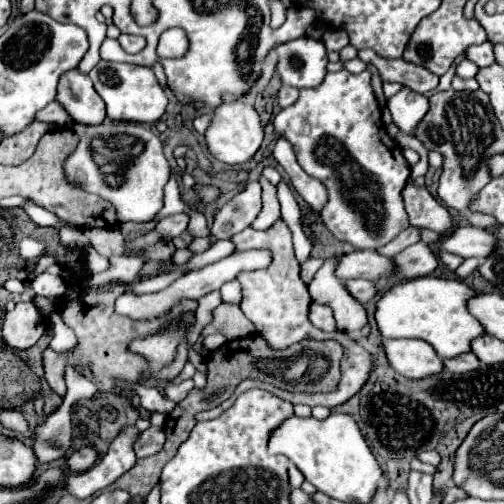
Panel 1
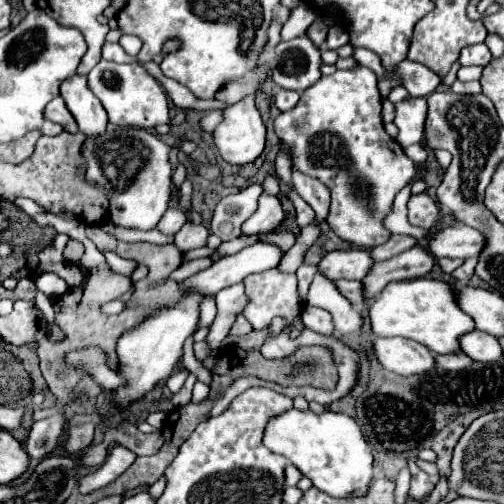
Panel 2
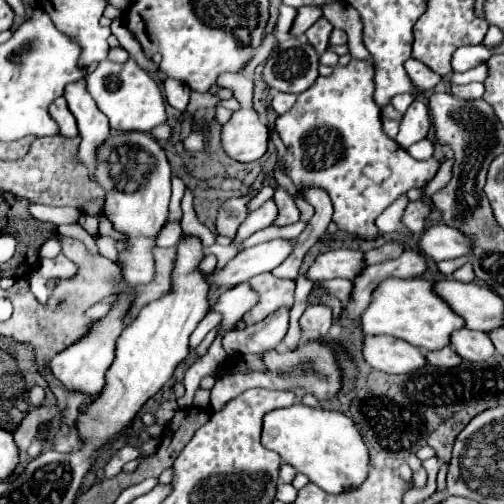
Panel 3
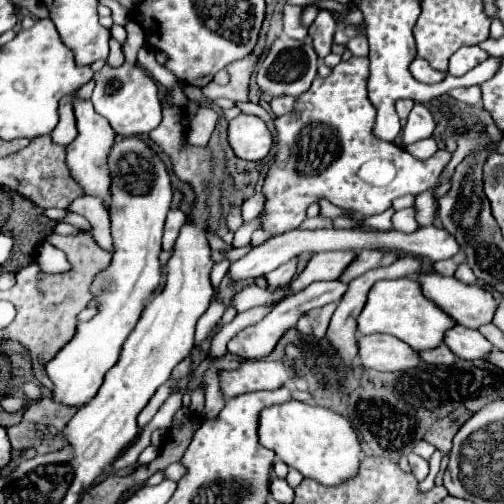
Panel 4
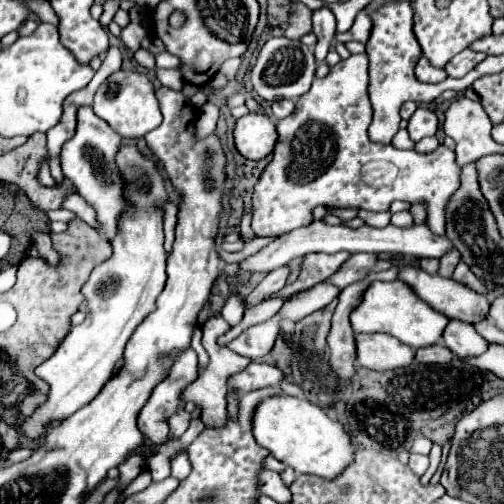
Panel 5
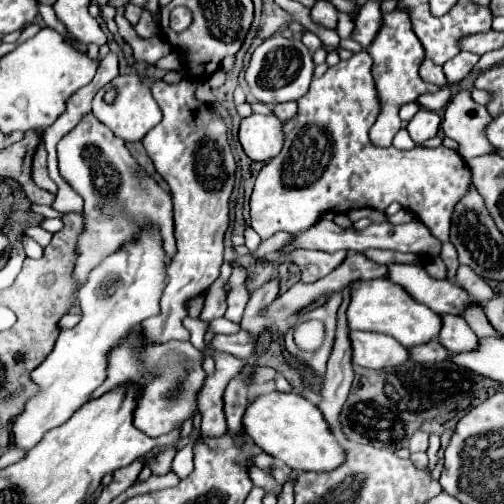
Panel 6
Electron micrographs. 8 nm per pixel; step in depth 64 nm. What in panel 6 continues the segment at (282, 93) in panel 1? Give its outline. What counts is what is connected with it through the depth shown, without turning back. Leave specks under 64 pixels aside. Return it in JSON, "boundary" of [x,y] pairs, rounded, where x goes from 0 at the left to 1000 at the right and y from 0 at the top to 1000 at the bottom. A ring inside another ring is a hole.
{"boundary":[[[563,202],[563,206],[548,206],[544,210],[544,226],[560,238],[560,242],[571,242],[587,230],[591,222],[591,206],[587,202]]]}

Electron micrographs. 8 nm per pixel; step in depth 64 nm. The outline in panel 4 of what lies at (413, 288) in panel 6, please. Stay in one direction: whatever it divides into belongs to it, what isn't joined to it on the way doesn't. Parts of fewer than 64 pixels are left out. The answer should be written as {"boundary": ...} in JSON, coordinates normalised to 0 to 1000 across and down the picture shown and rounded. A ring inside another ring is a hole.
{"boundary":[[[829,544],[829,563],[837,567],[849,595],[873,603],[889,627],[925,651],[948,651],[976,639],[984,595],[972,579],[948,563],[921,563],[905,552],[885,552],[873,544]]]}

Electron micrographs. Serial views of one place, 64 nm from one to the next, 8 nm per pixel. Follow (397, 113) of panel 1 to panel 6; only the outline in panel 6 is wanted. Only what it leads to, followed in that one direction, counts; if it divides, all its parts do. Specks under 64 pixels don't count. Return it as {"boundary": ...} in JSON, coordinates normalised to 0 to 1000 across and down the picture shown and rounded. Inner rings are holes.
{"boundary":[[[833,214],[833,222],[810,242],[810,262],[825,286],[841,286],[845,278],[861,274],[873,254],[873,230],[857,218]]]}

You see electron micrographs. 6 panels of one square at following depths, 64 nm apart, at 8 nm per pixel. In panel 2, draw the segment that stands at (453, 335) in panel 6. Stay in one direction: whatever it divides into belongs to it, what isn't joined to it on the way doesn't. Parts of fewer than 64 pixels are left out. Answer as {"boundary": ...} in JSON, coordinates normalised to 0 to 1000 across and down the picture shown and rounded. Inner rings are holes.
{"boundary":[[[937,655],[913,667],[913,694],[944,718],[976,718],[996,706],[988,675],[952,655]]]}

